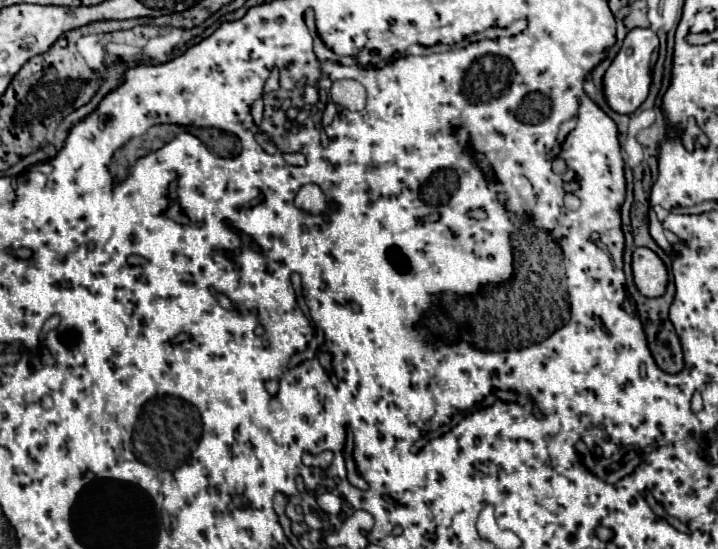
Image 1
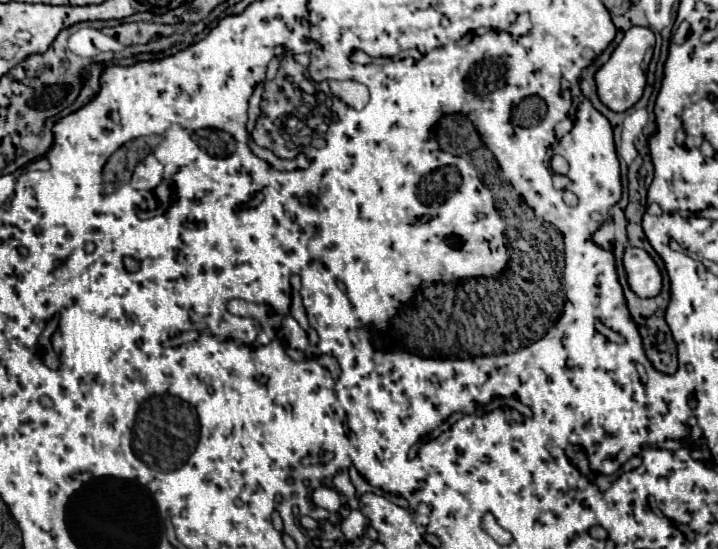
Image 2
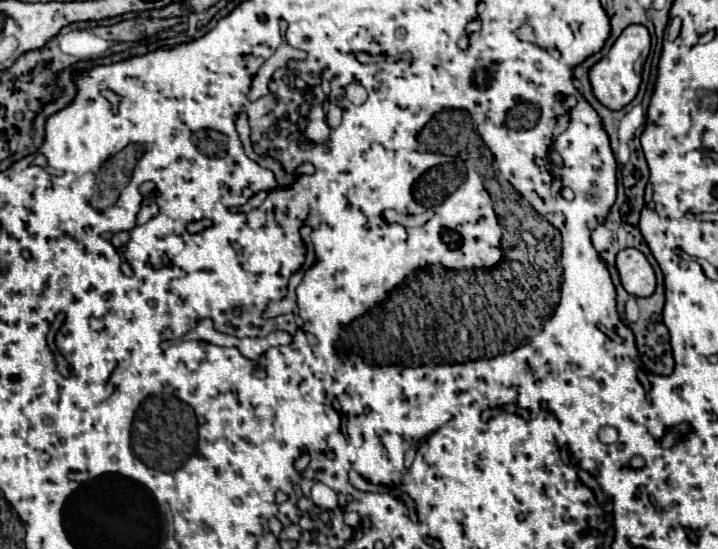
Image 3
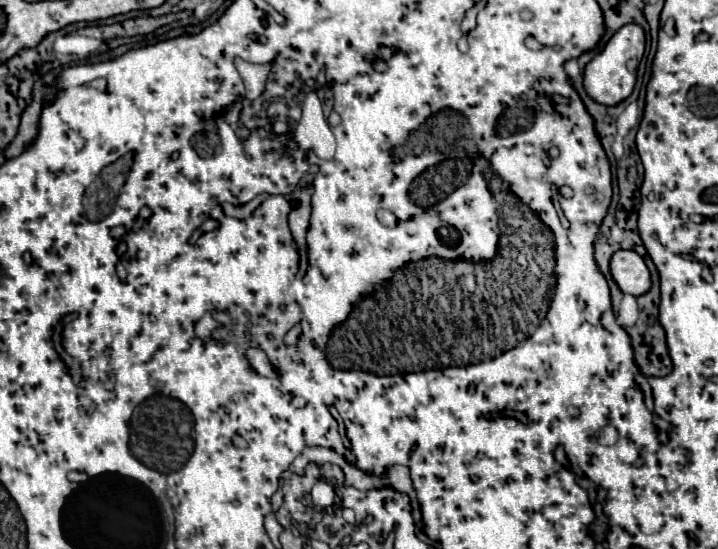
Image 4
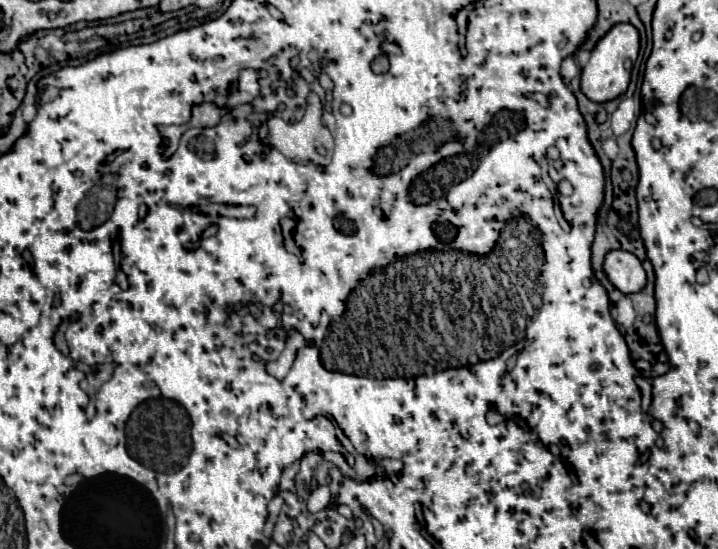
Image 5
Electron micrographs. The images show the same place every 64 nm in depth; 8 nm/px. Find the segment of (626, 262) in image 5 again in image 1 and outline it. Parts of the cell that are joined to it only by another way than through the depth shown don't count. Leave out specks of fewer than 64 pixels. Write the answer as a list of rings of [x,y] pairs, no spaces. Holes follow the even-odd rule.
[[[636,248],[634,250],[632,270],[634,270],[634,282],[644,296],[656,298],[666,292],[668,268],[660,260],[660,256],[656,252],[652,252],[650,248]]]

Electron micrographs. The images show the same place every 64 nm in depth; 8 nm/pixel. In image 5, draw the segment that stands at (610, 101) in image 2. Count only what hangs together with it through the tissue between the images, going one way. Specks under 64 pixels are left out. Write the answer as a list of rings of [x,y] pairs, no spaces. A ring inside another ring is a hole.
[[[616,24],[616,28],[612,28],[612,32],[608,32],[608,36],[604,36],[588,64],[582,68],[582,92],[592,100],[592,102],[608,102],[614,100],[618,96],[622,96],[630,84],[630,72],[626,70],[626,60],[628,58],[636,58],[640,52],[640,34],[632,24]]]

